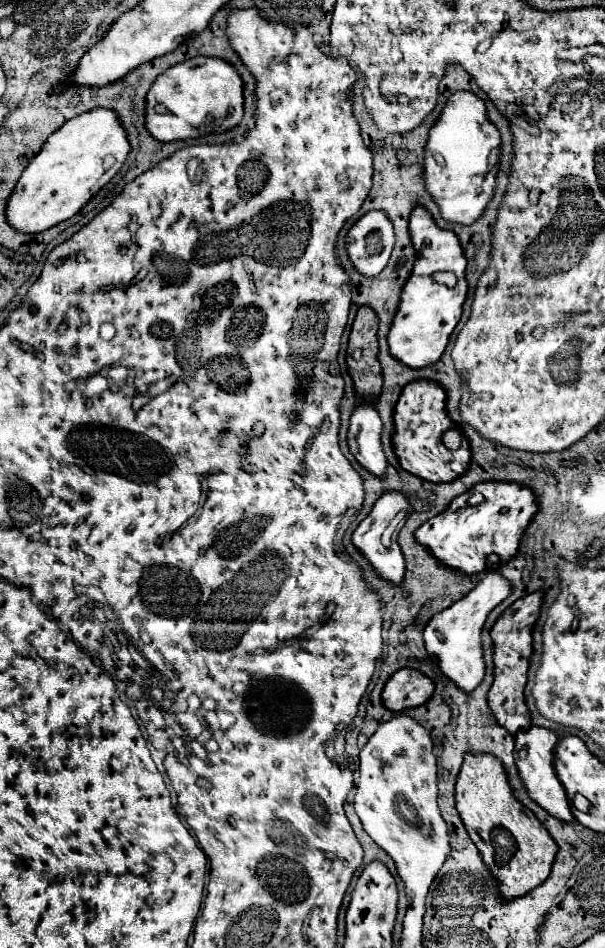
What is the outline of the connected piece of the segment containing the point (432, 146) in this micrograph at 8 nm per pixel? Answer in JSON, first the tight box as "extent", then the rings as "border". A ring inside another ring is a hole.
{"extent":[425,91,501,225],"border":[[[473,91],[453,93],[441,117],[431,127],[425,145],[425,187],[437,201],[445,221],[471,225],[485,213],[495,195],[499,171],[499,163],[491,165],[489,155],[499,145],[501,133],[487,119],[483,99]]]}

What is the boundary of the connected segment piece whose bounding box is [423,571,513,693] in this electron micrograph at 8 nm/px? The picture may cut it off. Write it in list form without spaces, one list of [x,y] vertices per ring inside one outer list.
[[[487,571],[485,577],[471,589],[463,599],[453,603],[449,609],[437,613],[431,617],[431,621],[425,627],[423,639],[429,655],[435,657],[445,677],[453,679],[457,687],[463,691],[473,691],[481,679],[485,677],[485,661],[483,661],[483,625],[487,615],[505,599],[511,595],[511,583],[499,573],[499,571]]]

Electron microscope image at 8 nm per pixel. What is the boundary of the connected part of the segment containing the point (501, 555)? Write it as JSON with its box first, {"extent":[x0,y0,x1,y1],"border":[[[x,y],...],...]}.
{"extent":[417,481,537,575],"border":[[[485,481],[473,485],[465,495],[453,499],[453,503],[437,517],[429,519],[425,527],[417,529],[417,539],[425,543],[445,563],[465,575],[475,571],[487,571],[485,559],[497,555],[499,563],[509,561],[517,549],[519,541],[537,513],[537,495],[519,483],[513,481]]]}

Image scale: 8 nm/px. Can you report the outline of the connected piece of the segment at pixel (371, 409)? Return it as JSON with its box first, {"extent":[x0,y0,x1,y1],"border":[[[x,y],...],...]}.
{"extent":[347,401,387,475],"border":[[[359,401],[351,415],[347,443],[353,457],[373,475],[383,475],[387,467],[381,445],[381,431],[383,421],[379,417],[377,403]]]}

